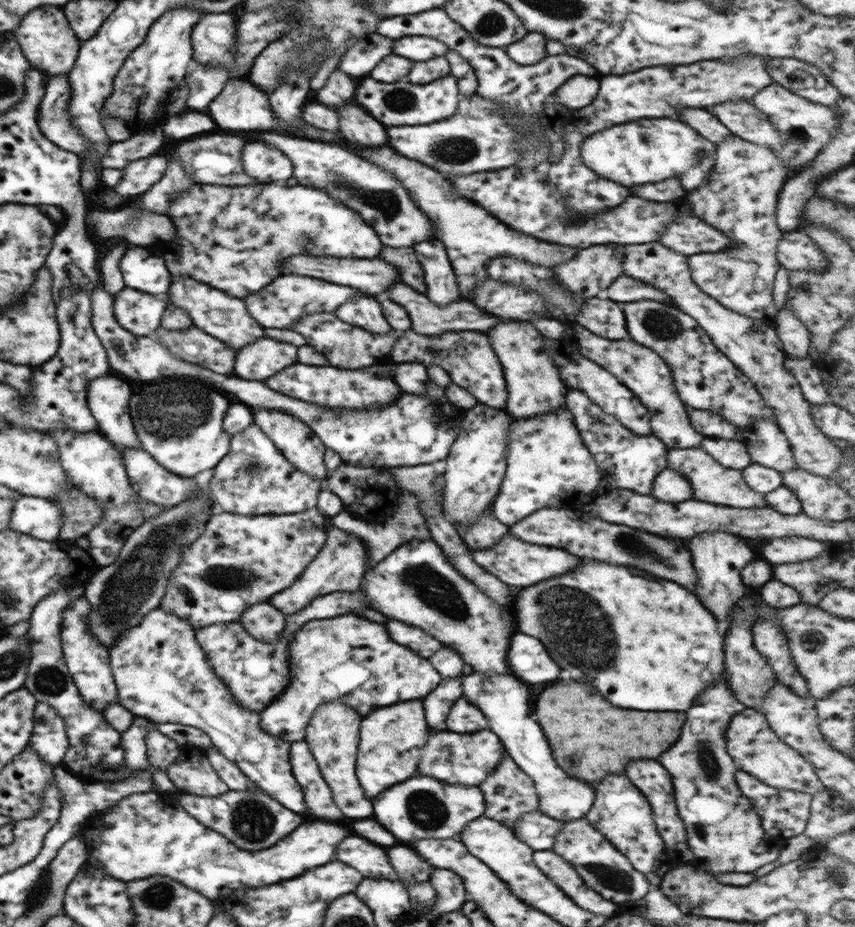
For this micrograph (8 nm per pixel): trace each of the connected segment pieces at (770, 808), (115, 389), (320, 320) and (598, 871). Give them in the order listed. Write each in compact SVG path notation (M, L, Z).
M737 769L735 779L743 795L749 798L753 807L758 811L763 829L768 835L785 841L805 831L805 826L810 818L812 794L796 792L795 790L780 790L773 786L768 786L740 769Z
M112 376L96 378L92 383L88 383L87 402L93 418L98 422L96 432L102 434L120 452L122 449L141 449L138 435L134 432L130 408L128 408L130 396L132 396L130 386Z
M308 314L304 316L294 330L306 338L306 344L314 346L318 352L322 352L332 366L342 366L342 368L364 368L372 366L384 356L391 354L396 341L401 332L388 332L388 334L372 334L360 328L354 328L342 320L338 320L334 314Z
M585 817L564 822L551 849L564 861L572 864L586 887L616 905L640 901L653 888L644 874L636 871L628 858Z

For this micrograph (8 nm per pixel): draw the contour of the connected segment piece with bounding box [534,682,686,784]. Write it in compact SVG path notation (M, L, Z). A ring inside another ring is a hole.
M558 682L546 688L536 700L536 716L552 754L566 774L584 782L600 782L604 774L624 774L624 766L636 758L658 758L676 738L686 720L682 712L640 712L620 710L580 682Z

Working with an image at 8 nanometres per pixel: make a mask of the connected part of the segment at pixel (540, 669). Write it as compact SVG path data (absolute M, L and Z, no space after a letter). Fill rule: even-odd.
M514 634L510 638L507 662L512 672L528 684L552 682L560 676L560 668L548 656L540 640L526 634Z

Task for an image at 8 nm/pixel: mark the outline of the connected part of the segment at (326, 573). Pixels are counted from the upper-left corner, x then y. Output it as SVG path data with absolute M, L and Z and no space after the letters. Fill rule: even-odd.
M336 529L328 531L327 541L320 552L308 563L304 572L281 593L275 594L268 602L285 615L302 610L315 598L338 592L356 592L361 587L363 576L369 566L369 554L365 542L356 535Z

